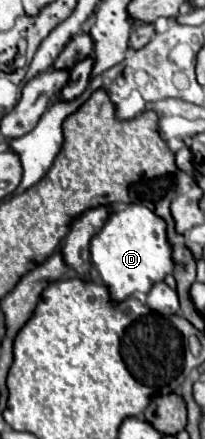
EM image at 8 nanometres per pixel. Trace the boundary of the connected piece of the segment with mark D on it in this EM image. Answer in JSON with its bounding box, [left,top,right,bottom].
[91,204,173,300]

